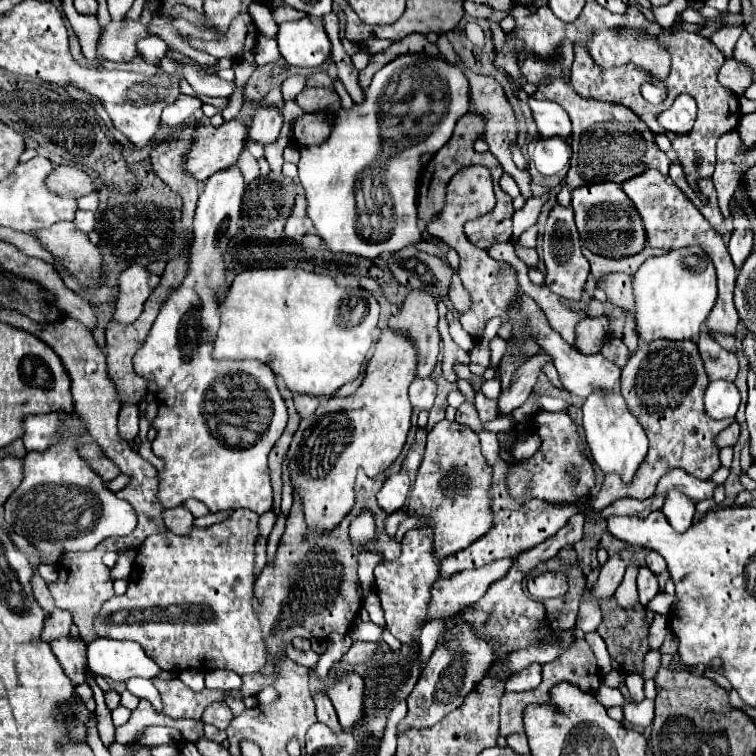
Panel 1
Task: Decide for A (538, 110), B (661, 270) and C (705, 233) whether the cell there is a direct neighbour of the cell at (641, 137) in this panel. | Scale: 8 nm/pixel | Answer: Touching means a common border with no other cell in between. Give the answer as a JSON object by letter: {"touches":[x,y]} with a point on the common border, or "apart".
{"A":{"touches":[561,107]},"B":"apart","C":{"touches":[644,171]}}

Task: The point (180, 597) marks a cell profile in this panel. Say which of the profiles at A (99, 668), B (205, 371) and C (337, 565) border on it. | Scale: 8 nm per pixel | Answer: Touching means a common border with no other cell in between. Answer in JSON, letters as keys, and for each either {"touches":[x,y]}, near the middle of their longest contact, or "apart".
{"A":{"touches":[139,645]},"B":{"touches":[248,509]},"C":{"touches":[261,632]}}

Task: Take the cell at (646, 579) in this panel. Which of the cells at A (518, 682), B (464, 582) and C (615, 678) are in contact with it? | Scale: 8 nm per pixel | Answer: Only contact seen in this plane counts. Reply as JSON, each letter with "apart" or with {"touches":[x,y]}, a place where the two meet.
{"A":"apart","B":"apart","C":"apart"}

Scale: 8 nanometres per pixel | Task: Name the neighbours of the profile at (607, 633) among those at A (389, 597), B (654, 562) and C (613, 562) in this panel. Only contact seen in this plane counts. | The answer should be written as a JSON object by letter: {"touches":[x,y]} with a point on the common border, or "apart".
{"A":"apart","B":"apart","C":{"touches":[606,598]}}

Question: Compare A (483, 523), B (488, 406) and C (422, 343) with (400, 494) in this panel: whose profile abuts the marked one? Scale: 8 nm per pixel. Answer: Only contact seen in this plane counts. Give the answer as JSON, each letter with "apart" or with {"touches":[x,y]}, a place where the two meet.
{"A":{"touches":[408,494]},"B":"apart","C":"apart"}

